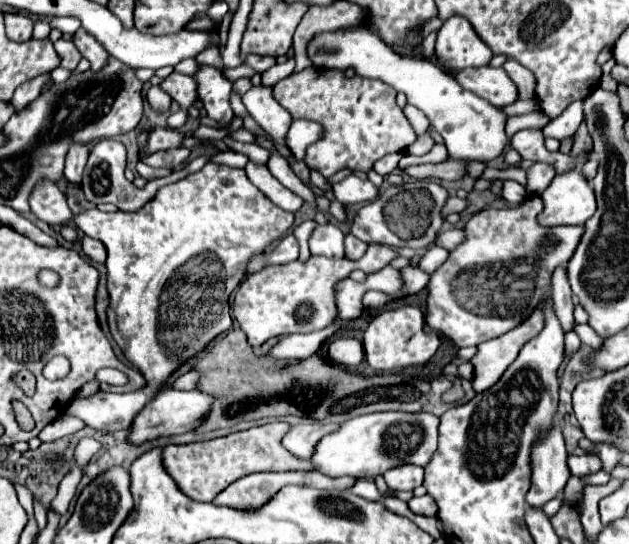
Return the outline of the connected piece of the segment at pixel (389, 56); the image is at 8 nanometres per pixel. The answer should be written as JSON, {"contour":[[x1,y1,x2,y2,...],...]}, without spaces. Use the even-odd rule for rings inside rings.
{"contour":[[363,27,321,33,309,41,307,53,315,67,341,71,355,67,359,75,383,79,397,91,403,91,407,95,407,103,419,107,429,117,431,127,443,137,449,149,449,159,475,159,487,163,499,157,509,143,509,137,505,135,505,113,501,113,485,99,463,91,459,83,451,79,451,75,445,75,439,71,439,67,427,63,427,59,399,57,389,45,385,45,377,35,365,31]]}

